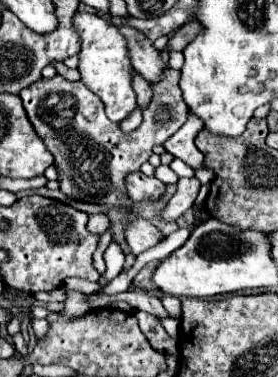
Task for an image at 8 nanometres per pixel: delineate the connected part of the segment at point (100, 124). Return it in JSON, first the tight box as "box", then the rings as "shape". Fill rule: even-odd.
{"box":[21,67,189,207],"shape":[[[167,67],[161,79],[151,85],[153,99],[143,111],[143,123],[129,137],[123,135],[119,125],[105,115],[105,105],[101,99],[97,99],[97,95],[93,95],[93,91],[89,91],[81,81],[67,81],[61,75],[55,75],[51,79],[39,79],[33,87],[25,87],[25,91],[21,91],[29,121],[55,157],[61,191],[65,195],[101,203],[103,207],[131,205],[123,183],[125,175],[139,171],[139,167],[149,159],[153,145],[165,143],[165,139],[183,127],[185,115],[189,115],[189,107],[185,105],[179,89],[179,73],[181,71]],[[161,105],[173,107],[175,117],[171,123],[155,123],[155,109]]]}

